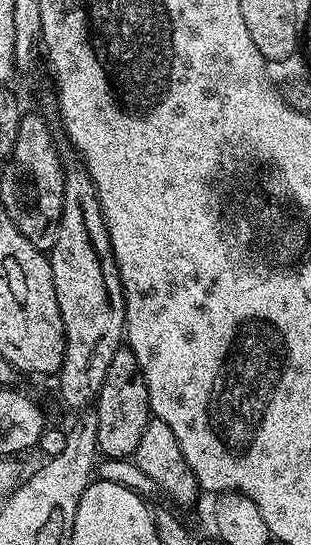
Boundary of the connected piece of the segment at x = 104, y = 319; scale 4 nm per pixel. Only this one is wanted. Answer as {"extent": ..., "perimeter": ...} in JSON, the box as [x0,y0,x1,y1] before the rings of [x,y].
{"extent":[48,166,125,413],"perimeter":[[[70,166],[65,172],[59,237],[48,256],[65,330],[65,356],[59,372],[61,399],[74,413],[80,413],[96,404],[111,360],[123,345],[125,294],[99,205],[97,186],[84,166],[76,166]]]}

